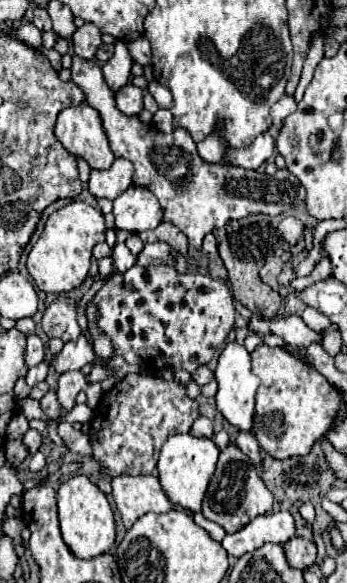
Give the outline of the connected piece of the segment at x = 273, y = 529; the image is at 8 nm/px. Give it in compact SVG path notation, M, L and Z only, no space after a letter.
M289 511L271 515L259 515L241 531L231 533L223 539L223 547L229 555L241 557L243 553L255 551L265 543L285 543L295 537L295 519Z

